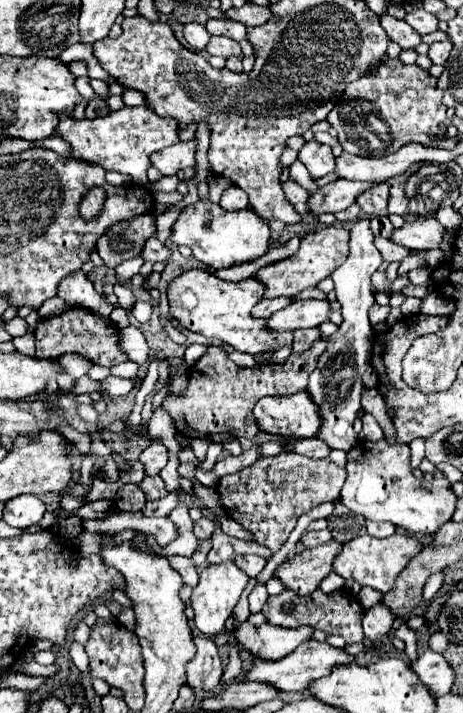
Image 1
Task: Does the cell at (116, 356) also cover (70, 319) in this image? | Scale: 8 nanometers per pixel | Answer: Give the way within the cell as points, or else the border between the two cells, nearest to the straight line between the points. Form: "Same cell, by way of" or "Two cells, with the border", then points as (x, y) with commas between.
Same cell, by way of (92, 342)

